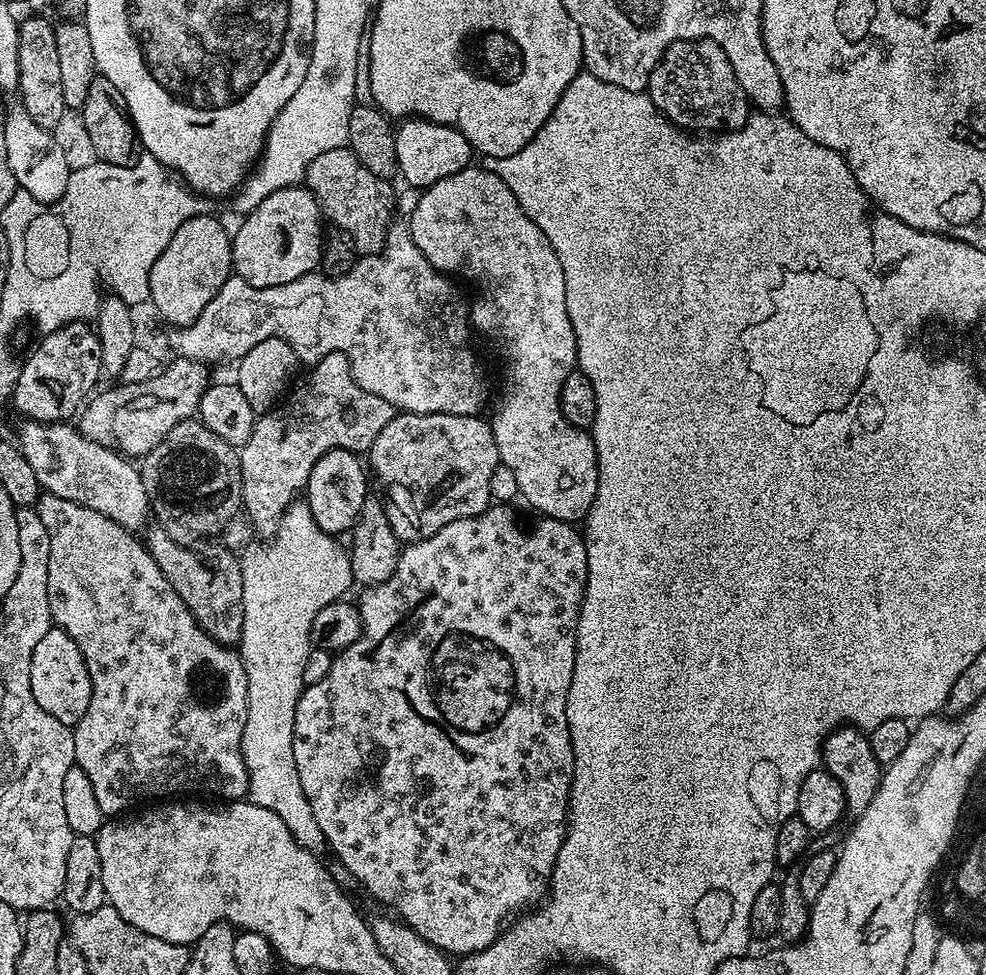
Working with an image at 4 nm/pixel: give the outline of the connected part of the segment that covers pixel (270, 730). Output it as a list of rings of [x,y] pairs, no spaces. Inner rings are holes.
[[[297,502],[291,504],[284,512],[284,517],[280,519],[280,524],[276,527],[276,533],[270,537],[264,544],[252,544],[245,550],[244,556],[239,557],[240,569],[242,570],[242,606],[244,607],[244,617],[242,618],[242,634],[238,651],[242,662],[246,666],[246,682],[248,683],[248,701],[246,702],[246,726],[242,730],[242,756],[248,767],[248,795],[247,799],[251,803],[262,806],[266,810],[274,810],[274,814],[278,814],[278,818],[282,818],[282,822],[286,822],[286,826],[290,830],[290,834],[294,834],[294,838],[306,850],[317,854],[324,854],[329,851],[328,844],[324,841],[322,830],[318,827],[318,822],[314,819],[314,810],[310,810],[310,802],[306,798],[306,794],[302,790],[302,782],[298,778],[298,766],[294,766],[294,746],[292,745],[292,735],[294,734],[294,714],[298,706],[298,698],[305,690],[304,671],[306,670],[306,662],[308,655],[314,647],[312,643],[312,627],[314,626],[314,618],[318,618],[318,610],[322,610],[322,606],[330,606],[330,602],[341,599],[345,595],[344,592],[348,587],[353,587],[352,578],[352,557],[349,549],[339,544],[337,537],[331,532],[323,532],[318,526],[318,522],[314,522],[314,514],[310,514],[310,506],[306,502]]]

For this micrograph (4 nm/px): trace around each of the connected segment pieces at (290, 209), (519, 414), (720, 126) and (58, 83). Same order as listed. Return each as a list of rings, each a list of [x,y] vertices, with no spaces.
[[[306,186],[274,190],[270,198],[258,202],[254,211],[241,220],[244,221],[240,229],[231,233],[232,271],[250,286],[282,286],[320,268],[326,220],[320,211],[320,204]]]
[[[469,166],[458,170],[458,174],[450,174],[450,178],[442,178],[442,182],[434,182],[429,188],[423,189],[417,195],[420,197],[417,198],[416,205],[412,208],[412,217],[406,220],[406,227],[408,233],[414,238],[414,246],[418,246],[418,250],[422,250],[422,254],[426,254],[430,266],[434,266],[445,274],[461,272],[466,279],[472,280],[473,286],[476,287],[477,296],[476,301],[473,299],[470,304],[471,327],[475,331],[477,328],[478,331],[485,332],[486,335],[500,340],[500,348],[504,351],[504,360],[508,365],[504,368],[504,393],[500,396],[500,405],[497,406],[496,413],[490,416],[490,423],[494,442],[498,442],[501,465],[510,468],[522,500],[524,498],[530,507],[537,508],[541,512],[539,514],[541,517],[549,520],[580,522],[588,515],[590,506],[598,494],[600,467],[591,435],[585,429],[574,426],[567,420],[562,414],[562,406],[560,405],[562,386],[569,374],[577,367],[574,326],[570,326],[570,314],[566,314],[566,278],[562,274],[562,262],[558,262],[558,254],[554,254],[554,246],[546,238],[546,234],[542,234],[542,230],[538,230],[536,223],[526,214],[526,210],[522,210],[518,198],[514,198],[514,194],[510,190],[510,186],[506,186],[506,182],[502,182],[502,178],[498,178],[498,174],[488,171],[487,167],[476,167]]]
[[[679,40],[674,42],[664,51],[658,66],[654,66],[648,79],[646,91],[657,110],[667,116],[671,124],[692,134],[732,132],[743,126],[750,115],[749,98],[742,90],[742,86],[738,86],[738,74],[734,74],[734,66],[730,62],[730,58],[726,58],[726,50],[722,50],[722,46],[712,40]]]
[[[28,14],[25,20],[18,24],[18,103],[38,122],[38,126],[49,130],[56,130],[60,119],[66,115],[64,99],[62,98],[62,77],[60,59],[58,58],[58,42],[53,21],[48,21],[44,14]]]

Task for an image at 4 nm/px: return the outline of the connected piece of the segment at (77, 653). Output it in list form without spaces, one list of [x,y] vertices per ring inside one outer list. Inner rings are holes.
[[[55,626],[34,646],[34,658],[30,658],[30,690],[34,690],[34,702],[46,710],[58,722],[75,726],[86,714],[86,706],[90,706],[90,674],[86,662],[82,658],[82,650],[78,650],[78,642],[70,638],[64,629]]]

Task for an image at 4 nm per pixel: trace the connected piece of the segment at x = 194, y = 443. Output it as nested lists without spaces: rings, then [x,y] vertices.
[[[199,418],[183,420],[142,457],[139,465],[142,486],[146,486],[146,494],[151,515],[155,523],[174,538],[174,542],[196,546],[199,540],[208,540],[216,536],[236,515],[241,515],[244,502],[242,490],[242,466],[240,453],[230,442],[222,442],[214,430],[210,430]]]

